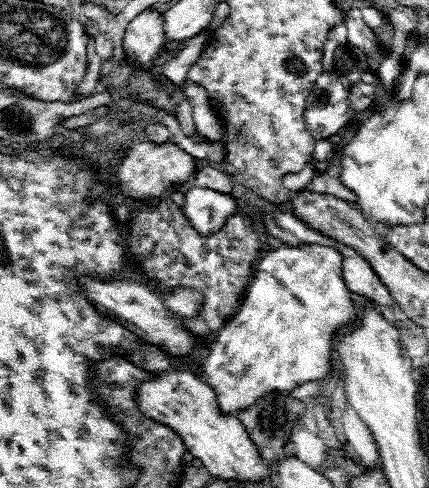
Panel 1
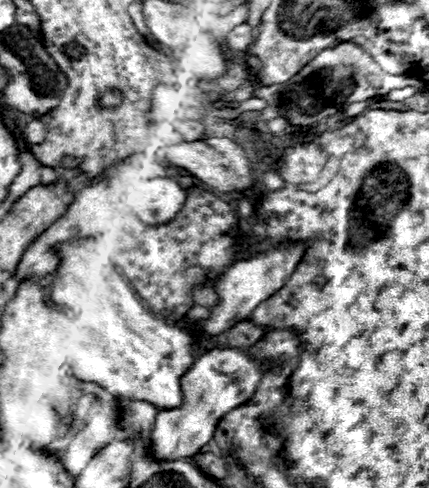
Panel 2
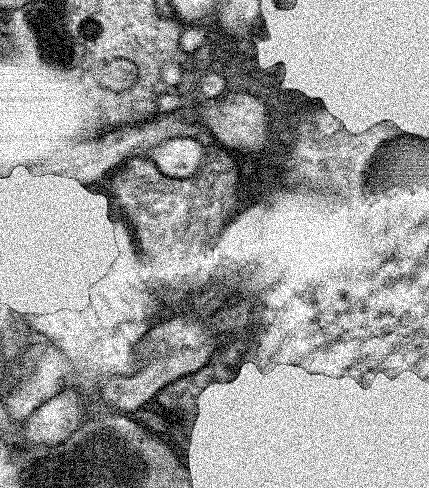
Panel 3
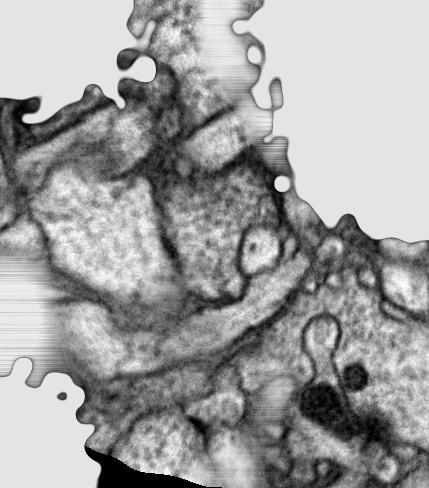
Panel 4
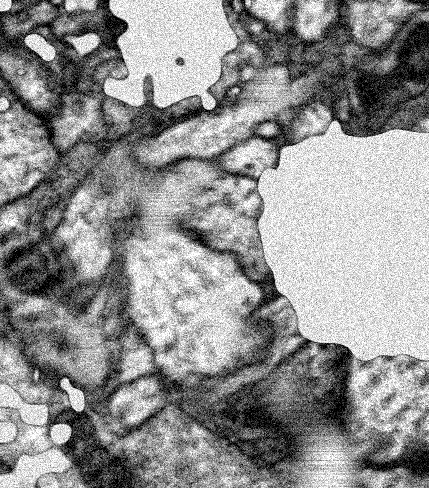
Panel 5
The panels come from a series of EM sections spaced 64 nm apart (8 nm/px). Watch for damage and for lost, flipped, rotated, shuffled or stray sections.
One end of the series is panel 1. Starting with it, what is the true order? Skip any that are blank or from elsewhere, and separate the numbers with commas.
1, 2, 3, 4, 5

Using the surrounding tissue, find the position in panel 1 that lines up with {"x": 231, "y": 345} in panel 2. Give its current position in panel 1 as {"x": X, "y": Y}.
{"x": 157, "y": 364}

